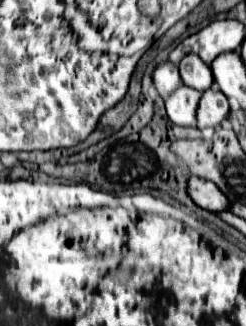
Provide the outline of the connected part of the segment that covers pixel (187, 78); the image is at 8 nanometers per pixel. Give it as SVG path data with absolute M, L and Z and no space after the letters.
M185 56L181 62L179 62L179 72L181 72L181 80L185 86L193 88L193 90L199 90L199 92L205 92L213 86L213 74L211 74L211 68L207 64L203 64L199 60L199 56Z

